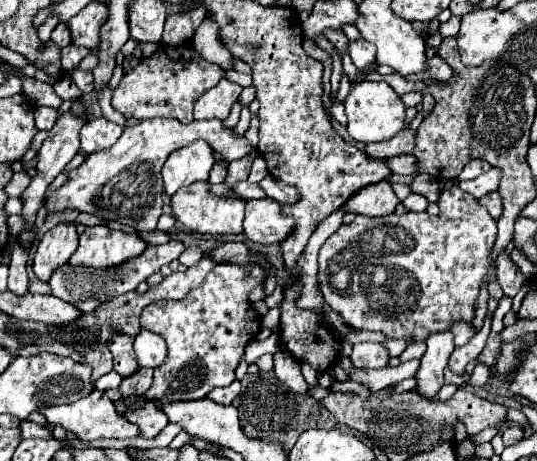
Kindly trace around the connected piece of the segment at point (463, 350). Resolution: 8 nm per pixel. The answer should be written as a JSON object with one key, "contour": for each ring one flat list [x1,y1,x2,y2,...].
{"contour":[[487,314,484,319,484,327,466,345,454,349,454,353,450,355,450,361,448,361,448,365,450,365,452,371,464,373,464,367,468,367,470,361,478,359,478,355,480,355,486,339,488,339,488,333,491,331,491,320,492,316]]}

